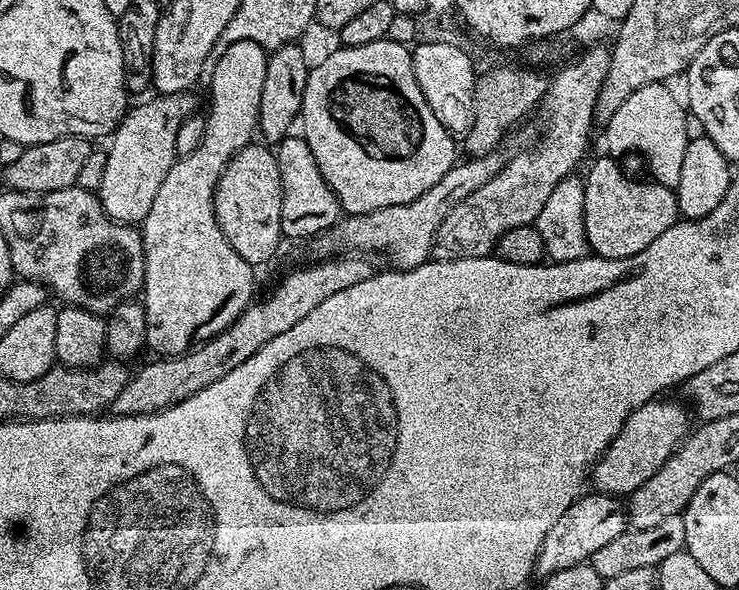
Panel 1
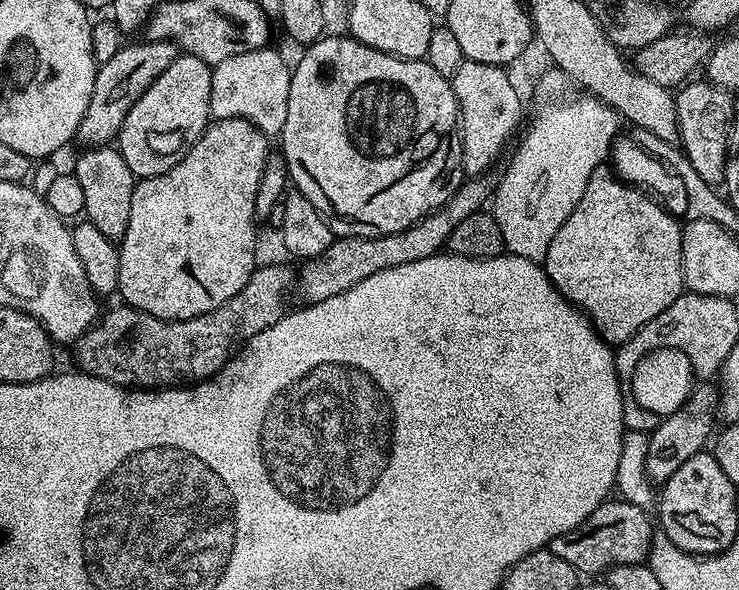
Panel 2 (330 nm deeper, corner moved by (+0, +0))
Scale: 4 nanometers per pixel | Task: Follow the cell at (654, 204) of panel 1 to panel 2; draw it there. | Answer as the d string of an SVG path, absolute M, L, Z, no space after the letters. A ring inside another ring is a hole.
M611 167L596 168L594 174L590 174L590 182L586 182L586 190L582 190L578 206L574 206L574 214L562 222L542 261L544 273L554 287L576 305L596 325L600 337L613 346L624 345L685 291L681 221L663 203L655 204L651 199L653 197L639 187L624 183Z

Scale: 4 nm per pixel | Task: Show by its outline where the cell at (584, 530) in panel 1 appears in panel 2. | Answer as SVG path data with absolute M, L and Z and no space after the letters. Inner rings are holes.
M704 382L694 387L689 397L682 403L681 408L669 416L663 417L651 430L646 452L646 474L653 485L662 486L672 477L674 470L678 470L678 466L682 466L682 462L694 458L694 454L705 451L706 445L713 435L712 427L715 426L716 420L718 421L720 406L720 393L713 385L713 389L710 385L712 384Z

